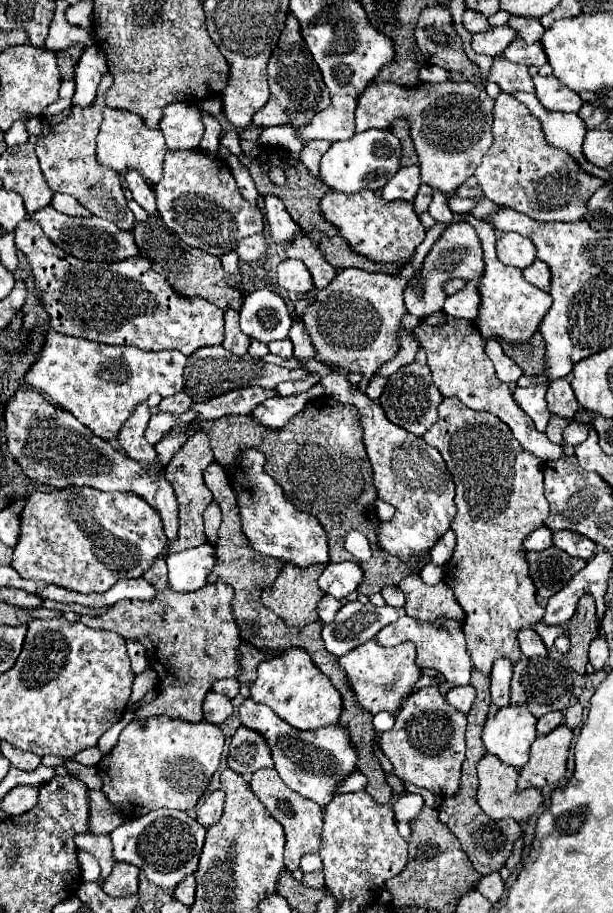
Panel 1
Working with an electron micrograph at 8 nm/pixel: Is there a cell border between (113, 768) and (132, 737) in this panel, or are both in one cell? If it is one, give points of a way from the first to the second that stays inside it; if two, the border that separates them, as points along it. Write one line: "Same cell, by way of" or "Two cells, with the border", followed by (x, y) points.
Same cell, by way of (126, 752)

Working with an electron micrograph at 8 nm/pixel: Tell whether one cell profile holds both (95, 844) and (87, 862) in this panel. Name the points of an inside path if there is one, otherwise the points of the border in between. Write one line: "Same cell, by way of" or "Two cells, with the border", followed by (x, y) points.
Two cells, with the border (78, 849), (88, 851), (91, 855), (95, 856), (95, 859), (98, 861), (100, 866), (101, 877)

